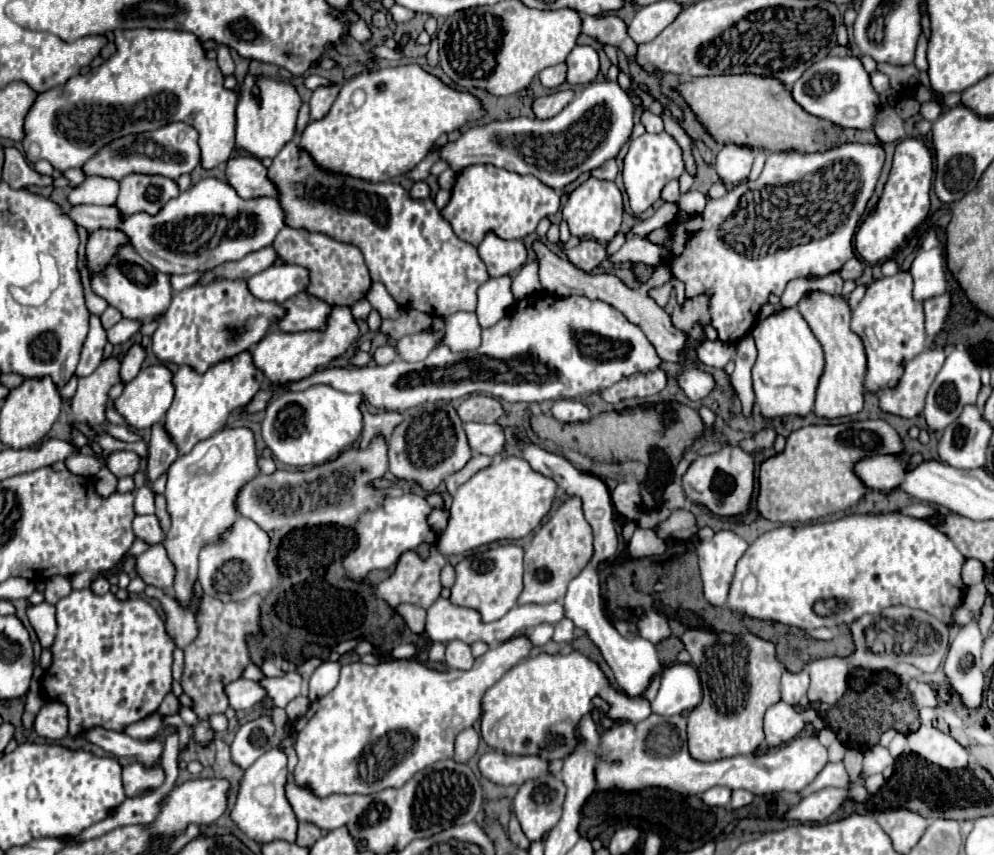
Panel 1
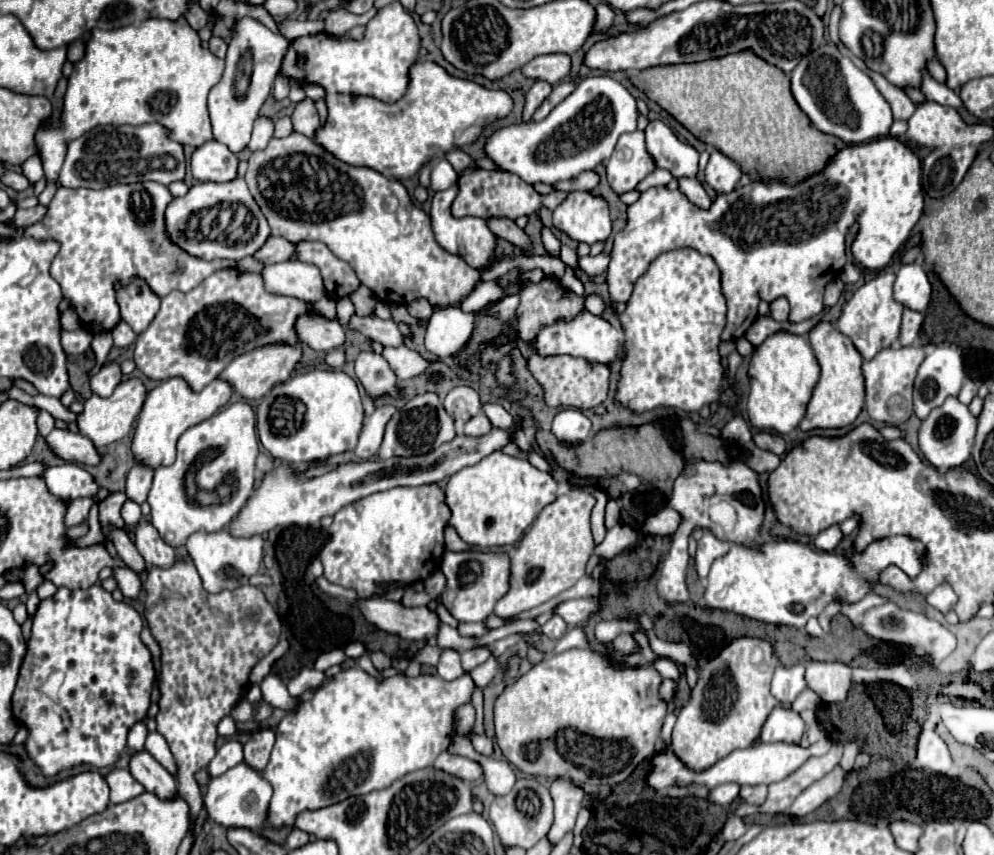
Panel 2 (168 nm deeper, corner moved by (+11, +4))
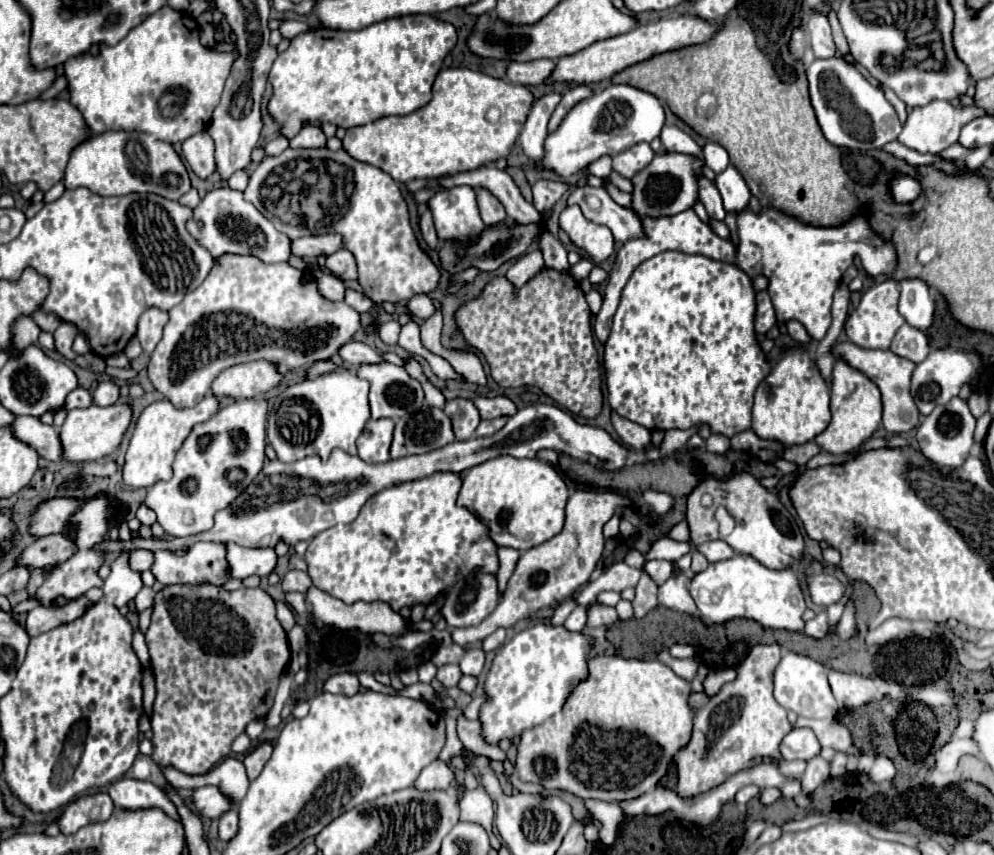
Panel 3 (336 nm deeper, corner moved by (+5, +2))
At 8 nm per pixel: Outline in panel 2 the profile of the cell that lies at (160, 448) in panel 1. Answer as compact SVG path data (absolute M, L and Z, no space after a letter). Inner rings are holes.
M135 463L127 475L127 489L125 489L127 497L137 503L143 503L151 489L151 481L153 481L153 469L149 469L147 465Z

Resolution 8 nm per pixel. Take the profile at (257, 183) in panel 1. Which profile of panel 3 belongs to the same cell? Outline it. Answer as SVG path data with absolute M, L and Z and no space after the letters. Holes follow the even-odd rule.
M201 131L185 139L181 143L181 149L183 149L187 163L191 165L195 175L199 175L201 179L207 179L215 171L215 157L213 157L215 145L207 131Z

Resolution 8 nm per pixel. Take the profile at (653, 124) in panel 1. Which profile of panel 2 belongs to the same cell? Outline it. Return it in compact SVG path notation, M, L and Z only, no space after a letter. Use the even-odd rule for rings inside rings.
M649 121L645 127L647 151L653 155L657 167L669 169L673 177L695 177L699 153L681 143L663 121Z

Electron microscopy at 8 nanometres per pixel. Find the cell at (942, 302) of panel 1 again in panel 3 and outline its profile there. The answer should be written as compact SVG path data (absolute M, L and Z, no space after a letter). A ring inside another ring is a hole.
M907 323L897 331L895 339L891 341L889 351L895 355L909 359L913 363L921 363L929 354L930 344L926 333L921 333Z

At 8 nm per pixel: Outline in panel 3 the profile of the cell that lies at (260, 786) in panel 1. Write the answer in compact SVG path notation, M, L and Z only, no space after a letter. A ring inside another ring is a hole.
M211 785L199 787L193 791L193 805L199 815L211 817L211 819L217 819L219 815L223 815L233 807L231 801L217 787L211 787Z

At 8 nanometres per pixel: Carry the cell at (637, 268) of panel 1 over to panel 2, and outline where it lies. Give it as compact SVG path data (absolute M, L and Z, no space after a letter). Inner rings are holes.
M853 145L839 149L827 159L825 167L805 181L789 185L783 179L751 181L749 185L737 187L733 193L719 193L709 209L701 209L691 203L683 193L669 191L667 187L651 187L641 193L639 201L627 207L627 225L615 235L611 263L607 271L609 293L613 301L629 301L633 285L643 277L649 265L667 251L675 249L697 249L701 255L711 255L721 273L721 291L729 305L727 323L721 333L723 341L733 341L745 335L751 323L757 319L759 297L767 303L785 295L791 305L789 321L801 323L823 311L823 289L837 277L841 267L847 263L845 233L853 225L859 203L871 187L871 153L853 153Z

